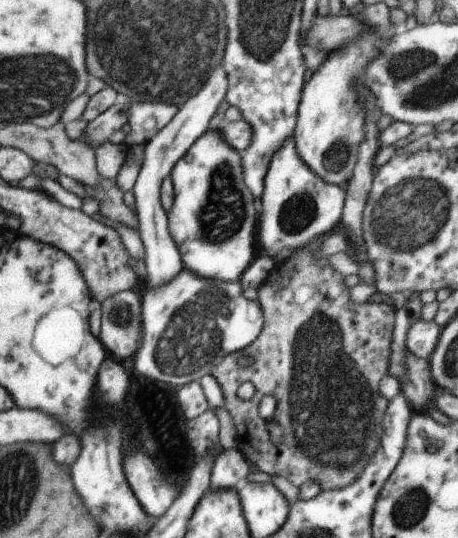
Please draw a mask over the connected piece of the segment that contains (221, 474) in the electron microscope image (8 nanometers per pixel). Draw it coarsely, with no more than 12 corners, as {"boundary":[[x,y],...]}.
{"boundary":[[223,449],[212,489],[238,489],[254,468],[237,449]]}

